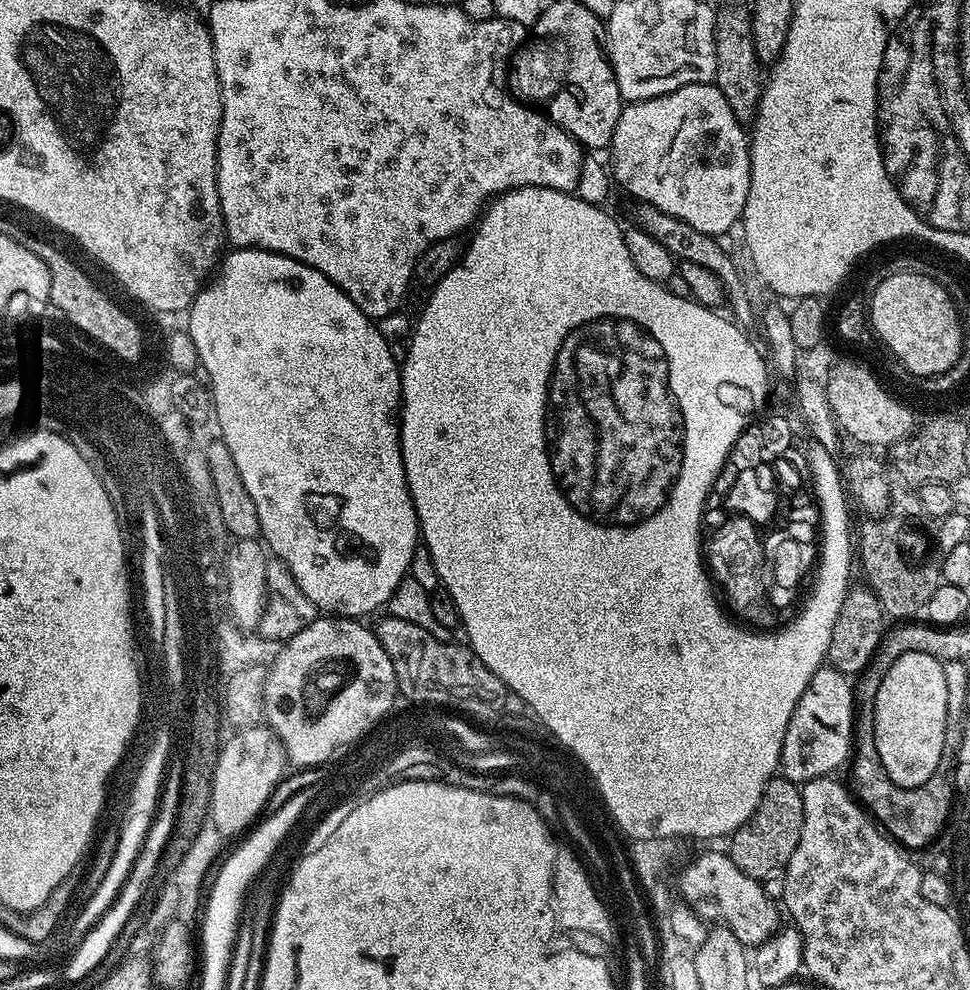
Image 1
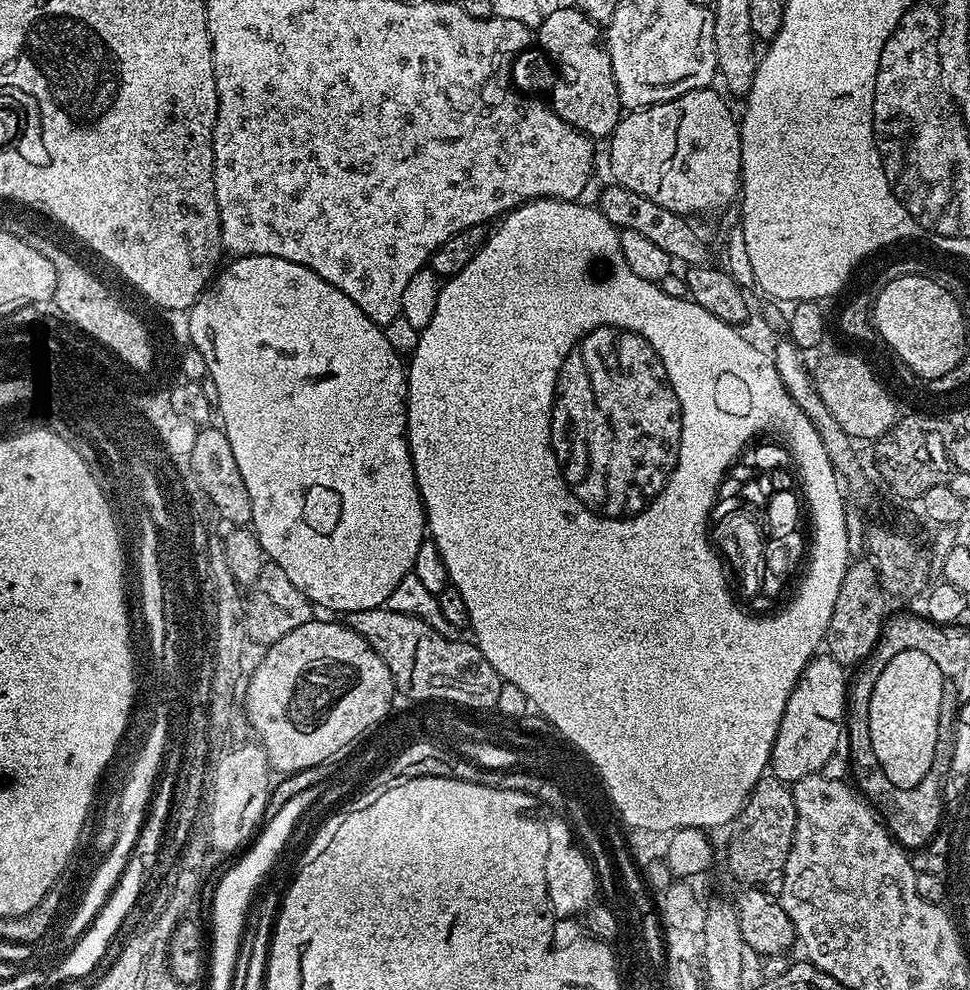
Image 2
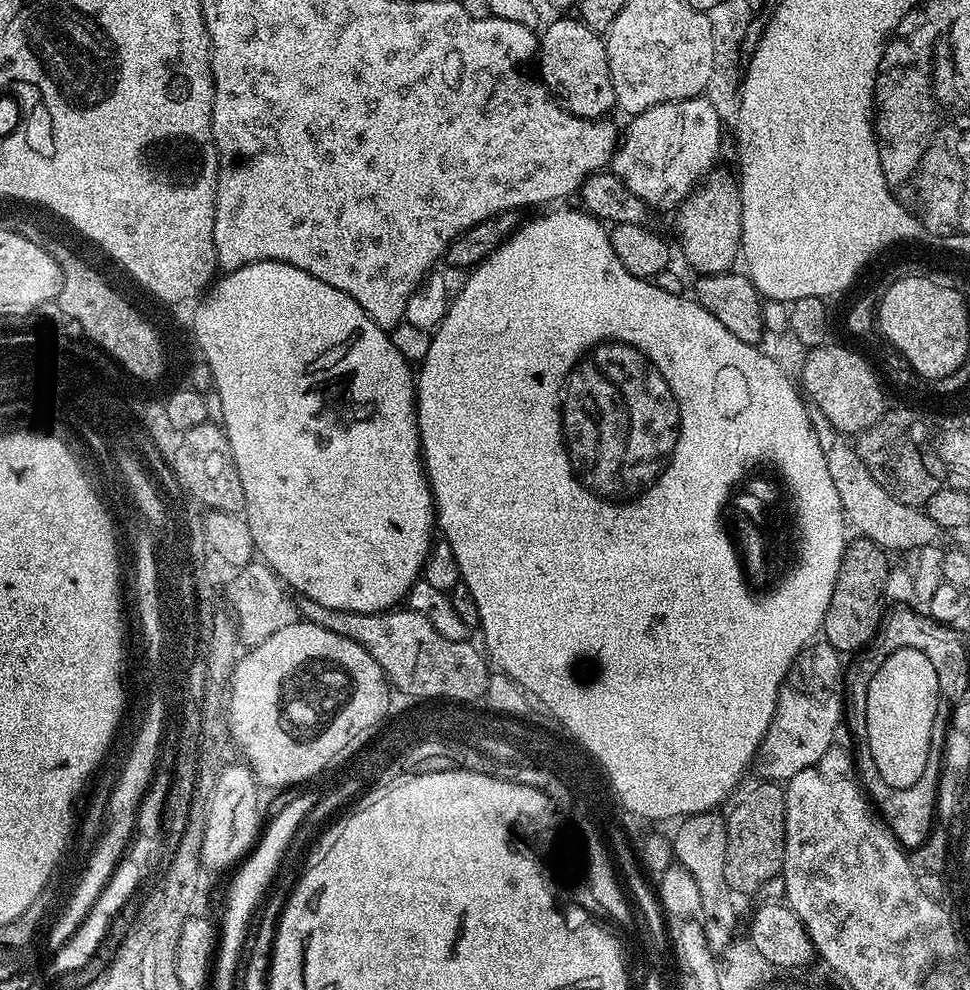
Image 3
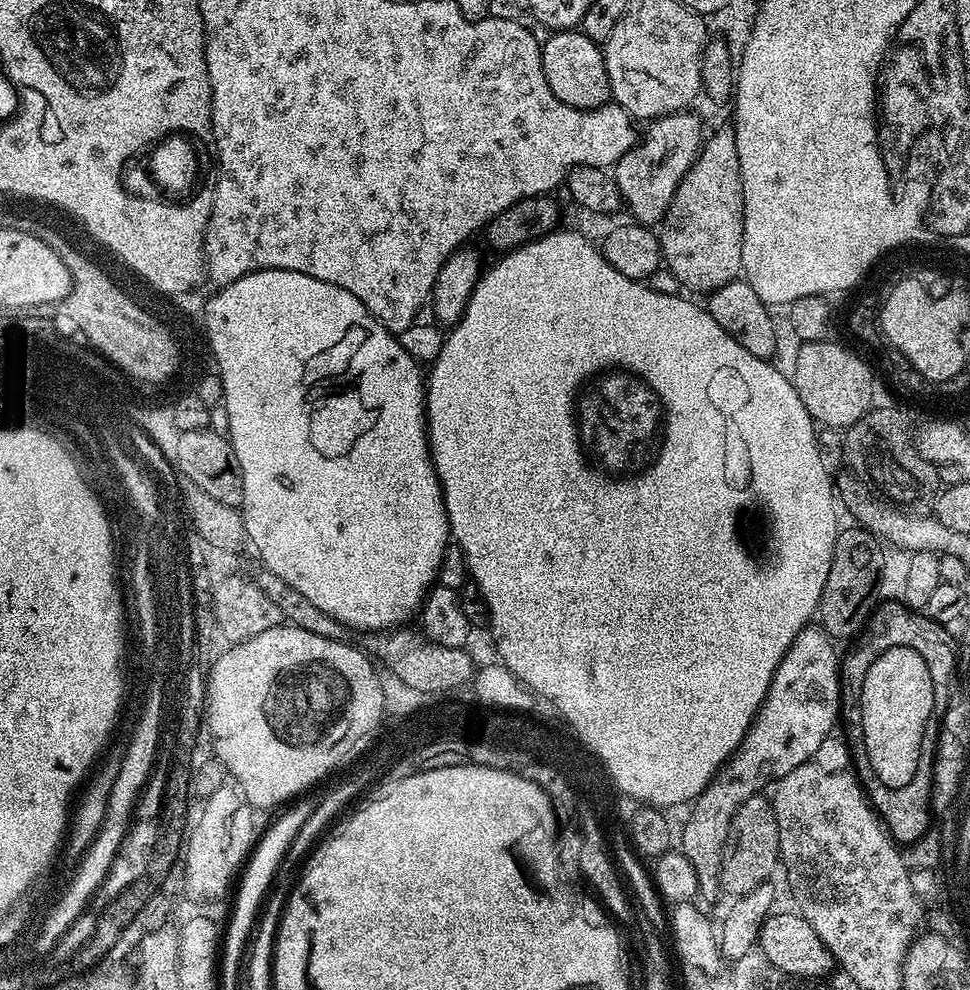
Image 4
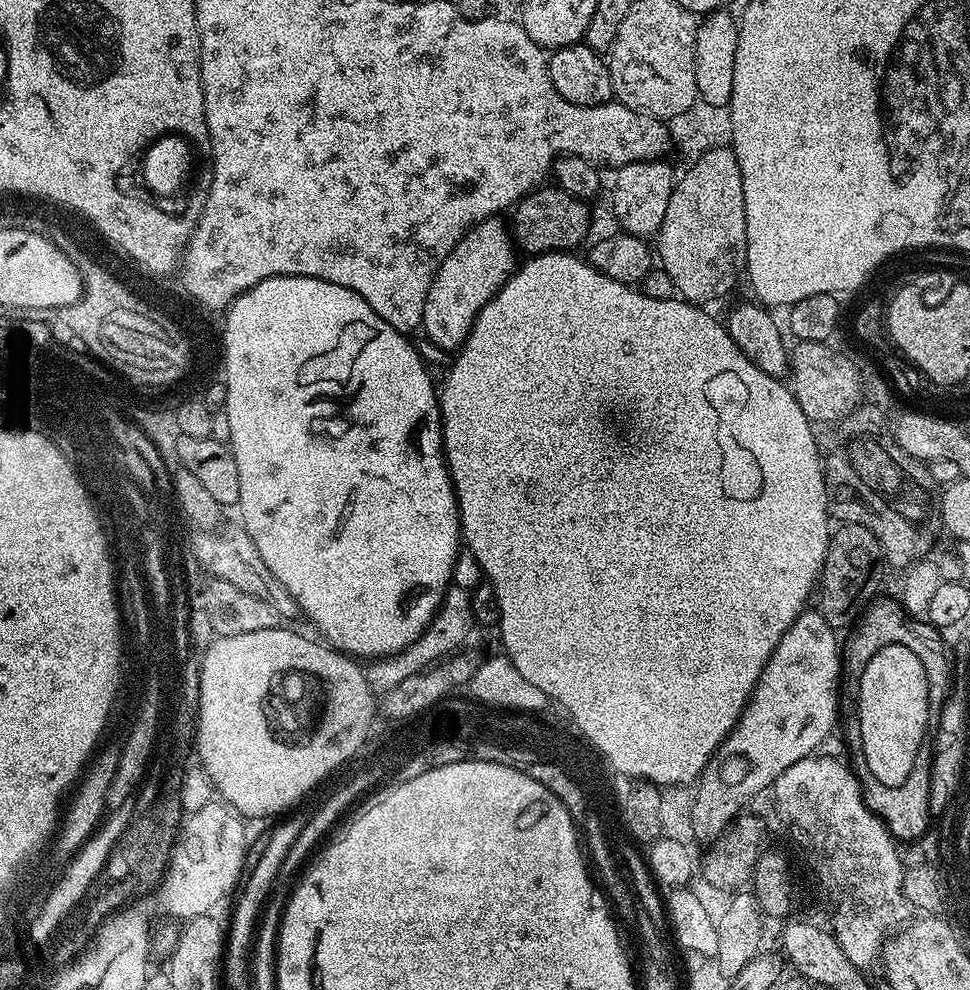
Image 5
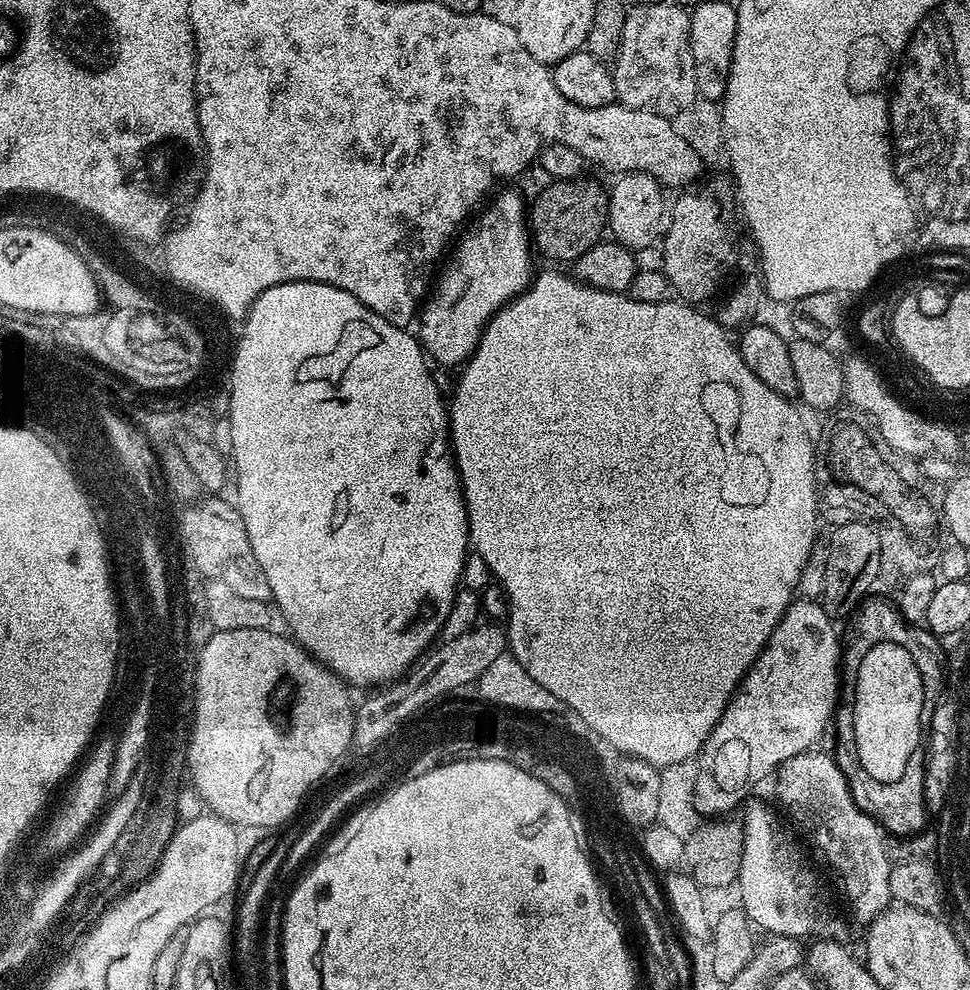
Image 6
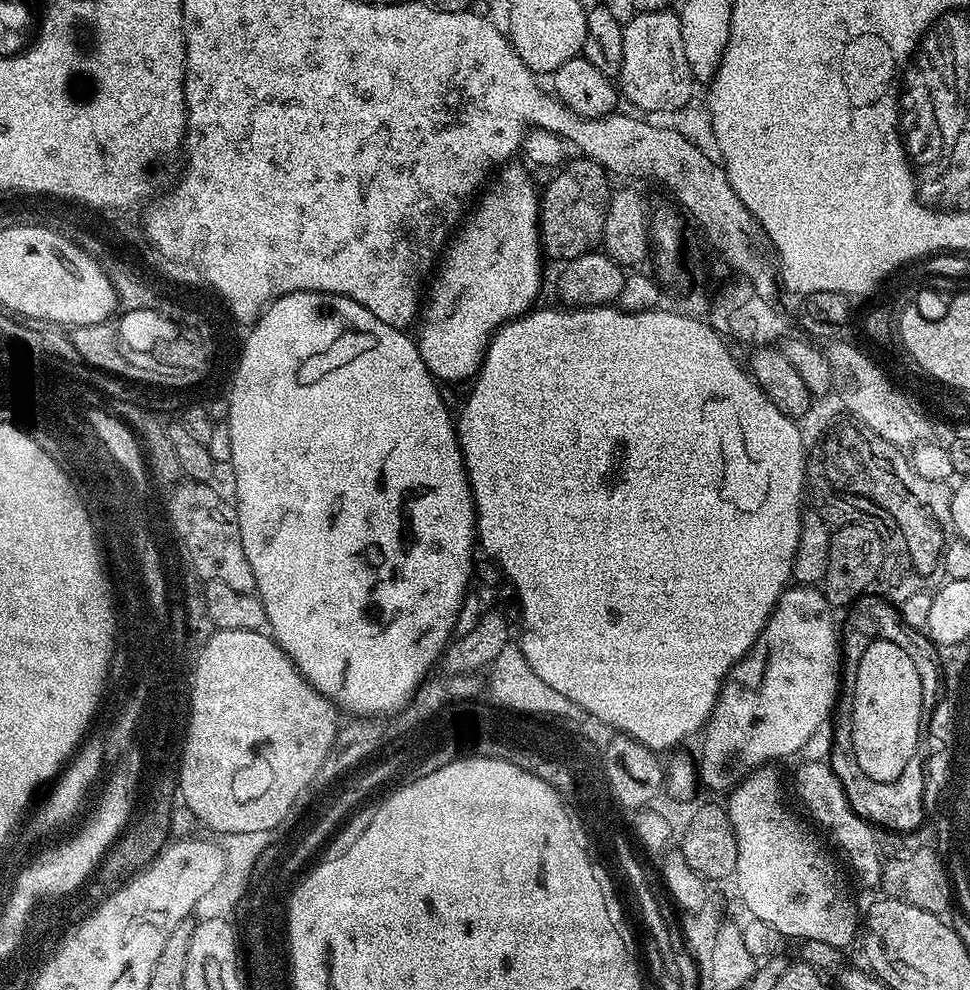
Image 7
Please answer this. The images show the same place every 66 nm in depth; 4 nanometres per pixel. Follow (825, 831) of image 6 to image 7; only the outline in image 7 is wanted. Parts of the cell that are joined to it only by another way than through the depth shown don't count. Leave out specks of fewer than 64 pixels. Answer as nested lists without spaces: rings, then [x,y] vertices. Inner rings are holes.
[[[807,760],[796,768],[796,796],[804,803],[806,811],[812,815],[811,823],[817,829],[824,826],[832,828],[835,836],[835,843],[842,844],[846,848],[861,844],[865,849],[862,856],[862,864],[856,868],[856,876],[864,884],[879,885],[882,880],[882,864],[878,856],[871,852],[872,840],[864,836],[866,821],[850,806],[846,794],[842,790],[842,782],[834,774],[834,770],[823,760]]]

